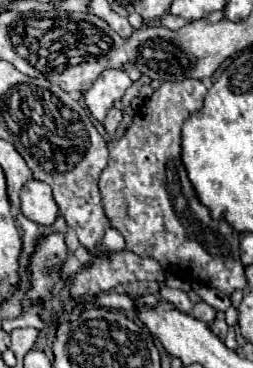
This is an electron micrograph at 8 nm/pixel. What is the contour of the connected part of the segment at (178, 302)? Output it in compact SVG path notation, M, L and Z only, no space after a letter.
M163 286L161 288L161 298L163 300L167 300L167 302L171 302L177 310L181 310L181 312L191 312L193 310L193 302L191 302L191 298L187 296L187 292L183 292L183 290L175 290L175 288L169 288L169 286Z

